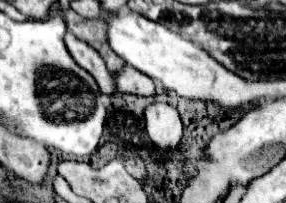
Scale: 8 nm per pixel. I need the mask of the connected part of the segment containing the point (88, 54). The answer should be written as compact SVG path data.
M71 32L65 34L65 44L67 44L67 50L69 50L69 54L73 56L73 60L75 60L81 68L85 68L85 70L95 78L95 82L99 84L99 90L101 90L103 94L111 96L111 94L117 92L115 80L113 80L113 76L109 74L109 70L105 68L105 62L103 62L103 58L97 54L97 50L93 50L89 44L77 40Z

